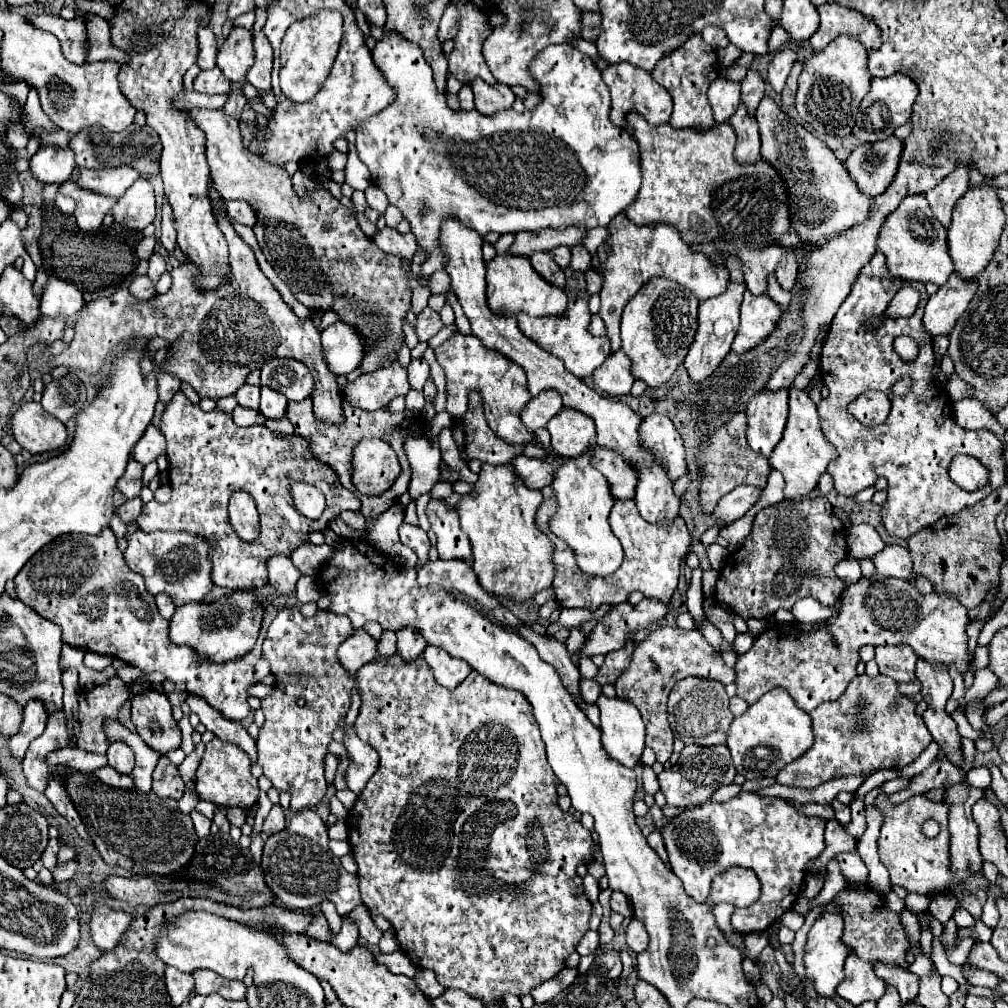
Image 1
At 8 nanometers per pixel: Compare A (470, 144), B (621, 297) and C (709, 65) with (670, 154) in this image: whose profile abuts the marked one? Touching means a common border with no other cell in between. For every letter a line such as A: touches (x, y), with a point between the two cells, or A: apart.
A: touches (639, 167)
B: touches (655, 223)
C: touches (690, 127)

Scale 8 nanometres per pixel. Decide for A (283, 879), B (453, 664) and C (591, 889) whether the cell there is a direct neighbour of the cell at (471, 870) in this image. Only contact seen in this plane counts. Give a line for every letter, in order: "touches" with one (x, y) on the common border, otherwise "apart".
A: touches (359, 889)
B: touches (437, 681)
C: touches (584, 891)

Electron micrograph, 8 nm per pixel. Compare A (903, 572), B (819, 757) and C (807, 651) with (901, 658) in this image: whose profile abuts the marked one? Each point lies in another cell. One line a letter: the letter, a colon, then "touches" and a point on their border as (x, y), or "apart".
A: apart
B: touches (889, 677)
C: touches (900, 644)

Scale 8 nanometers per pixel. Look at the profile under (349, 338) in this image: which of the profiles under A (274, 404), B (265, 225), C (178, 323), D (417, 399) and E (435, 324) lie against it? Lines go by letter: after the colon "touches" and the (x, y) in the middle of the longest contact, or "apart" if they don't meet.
A: apart
B: touches (359, 334)
C: touches (323, 357)
D: apart
E: apart

